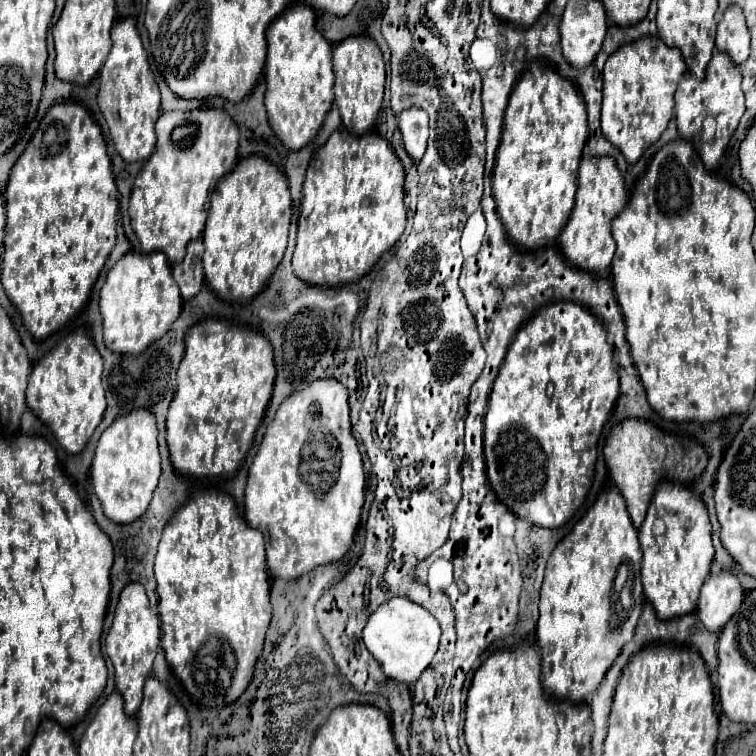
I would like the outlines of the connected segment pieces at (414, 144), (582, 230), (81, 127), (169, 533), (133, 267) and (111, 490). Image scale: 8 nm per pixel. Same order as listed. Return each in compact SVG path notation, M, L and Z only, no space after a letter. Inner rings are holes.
M409 108L403 110L397 120L407 154L413 160L421 160L429 138L429 116L421 108Z
M611 156L583 158L579 166L579 188L575 194L575 206L559 234L559 246L573 266L589 272L603 272L609 268L615 252L611 220L625 208L625 204L627 188L615 160Z
M63 100L63 102L55 102L47 110L47 114L43 116L37 132L33 134L25 152L21 154L21 158L13 166L13 172L9 174L9 184L5 186L5 210L7 210L7 224L5 224L5 252L3 252L3 268L1 268L3 270L3 274L1 274L3 288L7 292L7 298L21 312L23 324L29 328L33 338L43 340L49 334L53 334L55 330L59 330L69 318L73 318L87 304L91 288L93 288L101 268L105 266L105 262L107 262L107 258L109 258L109 254L115 246L115 228L117 228L117 212L119 212L119 192L117 192L117 186L115 186L115 174L113 174L113 168L111 168L111 158L107 154L101 128L83 104L73 102L73 100Z
M193 492L163 528L155 558L155 580L161 618L161 648L165 650L167 664L201 706L215 708L235 702L251 680L253 664L261 654L271 620L271 576L265 564L263 534L247 524L233 498L225 492Z
M127 252L107 272L101 288L103 338L109 350L123 354L143 352L151 342L159 340L181 312L181 292L171 276L171 264L163 252Z
M135 408L133 412L113 420L113 424L101 434L91 464L93 488L105 516L119 524L129 524L137 520L151 502L151 496L159 482L159 474L161 456L157 444L155 416L151 412L145 412L145 408Z

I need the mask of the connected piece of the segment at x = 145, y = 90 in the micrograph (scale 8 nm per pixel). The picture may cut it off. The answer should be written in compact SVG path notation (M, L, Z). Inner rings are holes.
M119 18L111 32L113 48L99 72L99 110L107 120L115 148L125 162L147 160L155 150L155 122L161 114L159 88L149 68L147 52L141 44L133 18Z

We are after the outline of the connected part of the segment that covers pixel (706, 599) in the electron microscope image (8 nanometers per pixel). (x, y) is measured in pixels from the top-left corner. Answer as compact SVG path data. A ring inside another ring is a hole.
M713 568L703 582L697 616L711 632L721 632L727 620L739 610L743 588L737 576L725 568Z

